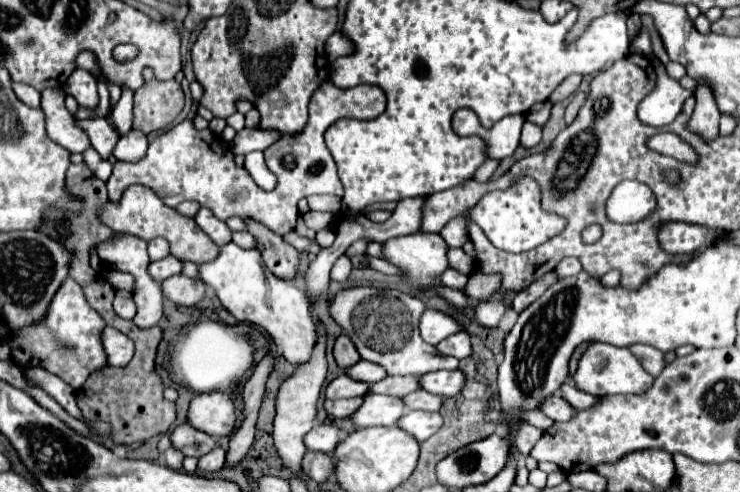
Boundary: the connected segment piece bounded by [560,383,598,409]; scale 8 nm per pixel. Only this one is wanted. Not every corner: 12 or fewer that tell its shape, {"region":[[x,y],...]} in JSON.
{"region":[[564,383],[560,397],[574,409],[588,409],[598,397],[576,389],[576,385]]}

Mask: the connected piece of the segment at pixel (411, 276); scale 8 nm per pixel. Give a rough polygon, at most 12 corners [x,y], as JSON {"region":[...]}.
{"region":[[436,233],[382,243],[388,263],[412,291],[434,295],[448,265]]}

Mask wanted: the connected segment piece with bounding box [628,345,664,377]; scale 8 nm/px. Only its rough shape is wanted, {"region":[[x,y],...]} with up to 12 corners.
{"region":[[648,345],[628,347],[640,365],[658,375],[664,369],[664,353]]}

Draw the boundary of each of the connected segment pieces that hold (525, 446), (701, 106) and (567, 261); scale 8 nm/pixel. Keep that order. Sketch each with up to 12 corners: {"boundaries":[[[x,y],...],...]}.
{"boundaries":[[[520,421],[516,425],[516,449],[528,457],[542,431]],[[708,85],[694,89],[696,109],[688,129],[706,139],[718,135],[720,119]],[[564,257],[556,265],[556,275],[576,275],[582,265],[574,257]]]}

